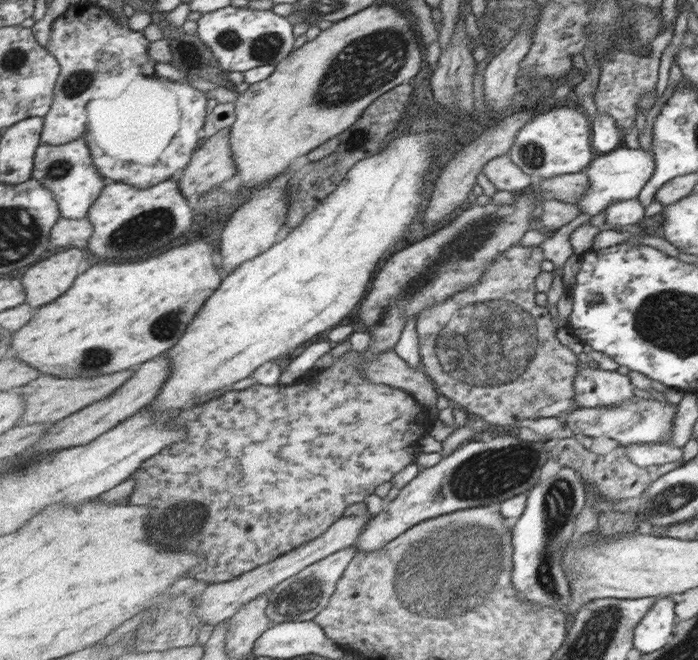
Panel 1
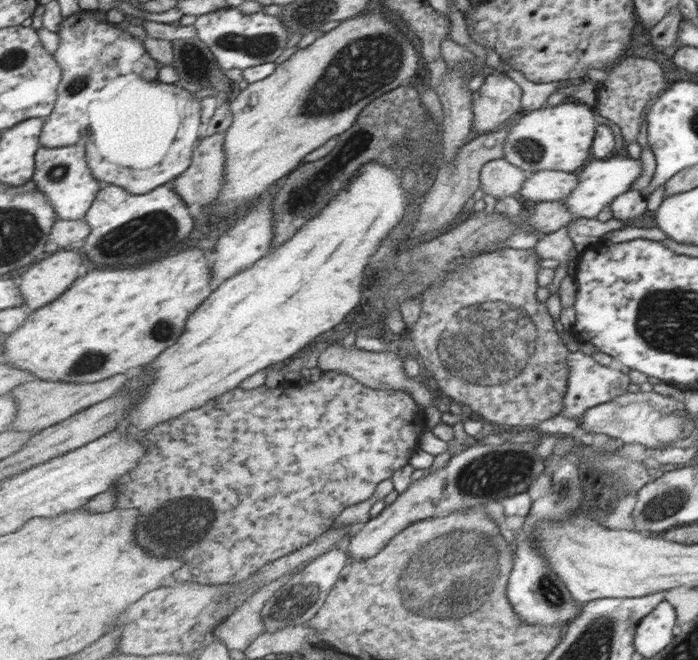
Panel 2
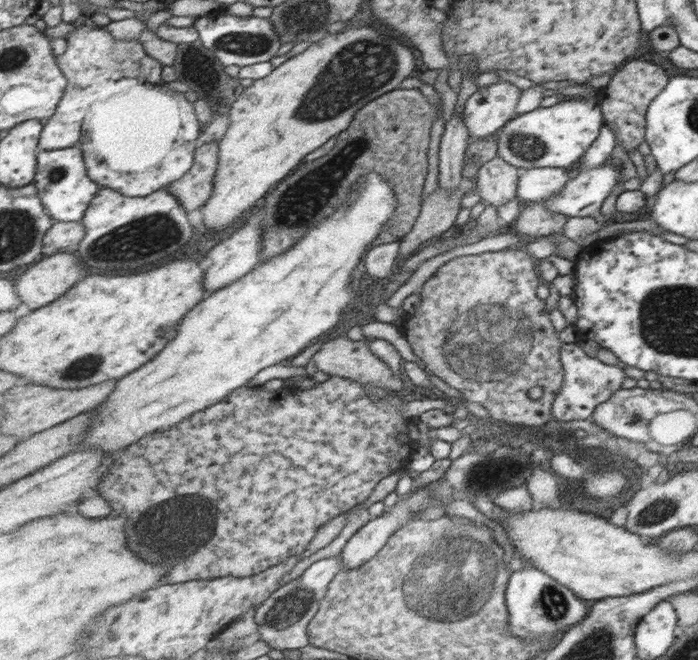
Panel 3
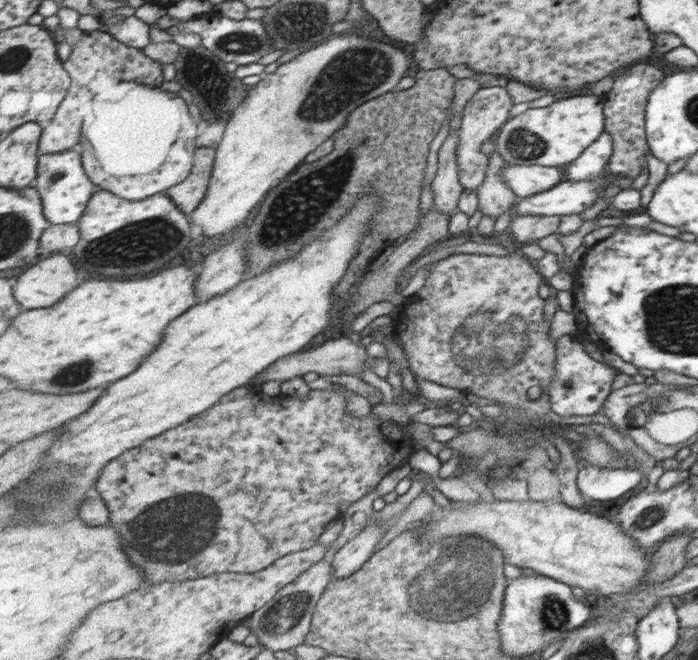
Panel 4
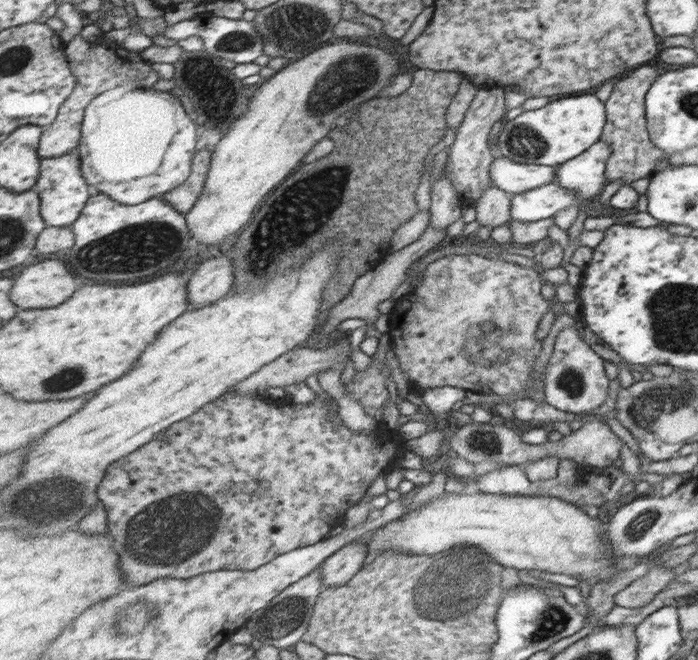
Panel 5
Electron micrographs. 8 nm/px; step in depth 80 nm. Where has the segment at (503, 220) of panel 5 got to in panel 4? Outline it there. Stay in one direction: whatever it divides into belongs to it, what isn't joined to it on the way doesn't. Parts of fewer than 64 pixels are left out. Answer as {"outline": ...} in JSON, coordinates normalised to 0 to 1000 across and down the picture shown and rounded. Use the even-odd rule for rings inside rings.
{"outline":[[[711,227],[703,236],[703,252],[698,256],[693,277],[683,288],[689,323],[708,335],[723,321],[735,324],[736,320],[729,320],[729,315],[744,305],[744,298],[719,265],[725,252],[728,245]]]}

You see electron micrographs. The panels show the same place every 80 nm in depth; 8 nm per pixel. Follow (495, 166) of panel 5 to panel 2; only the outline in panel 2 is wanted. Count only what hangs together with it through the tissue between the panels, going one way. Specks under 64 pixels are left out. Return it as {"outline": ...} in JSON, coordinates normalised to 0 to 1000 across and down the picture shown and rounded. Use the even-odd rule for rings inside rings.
{"outline":[[[774,258],[758,265],[744,291],[745,303],[778,305],[809,303],[831,280],[828,262],[804,258]]]}

